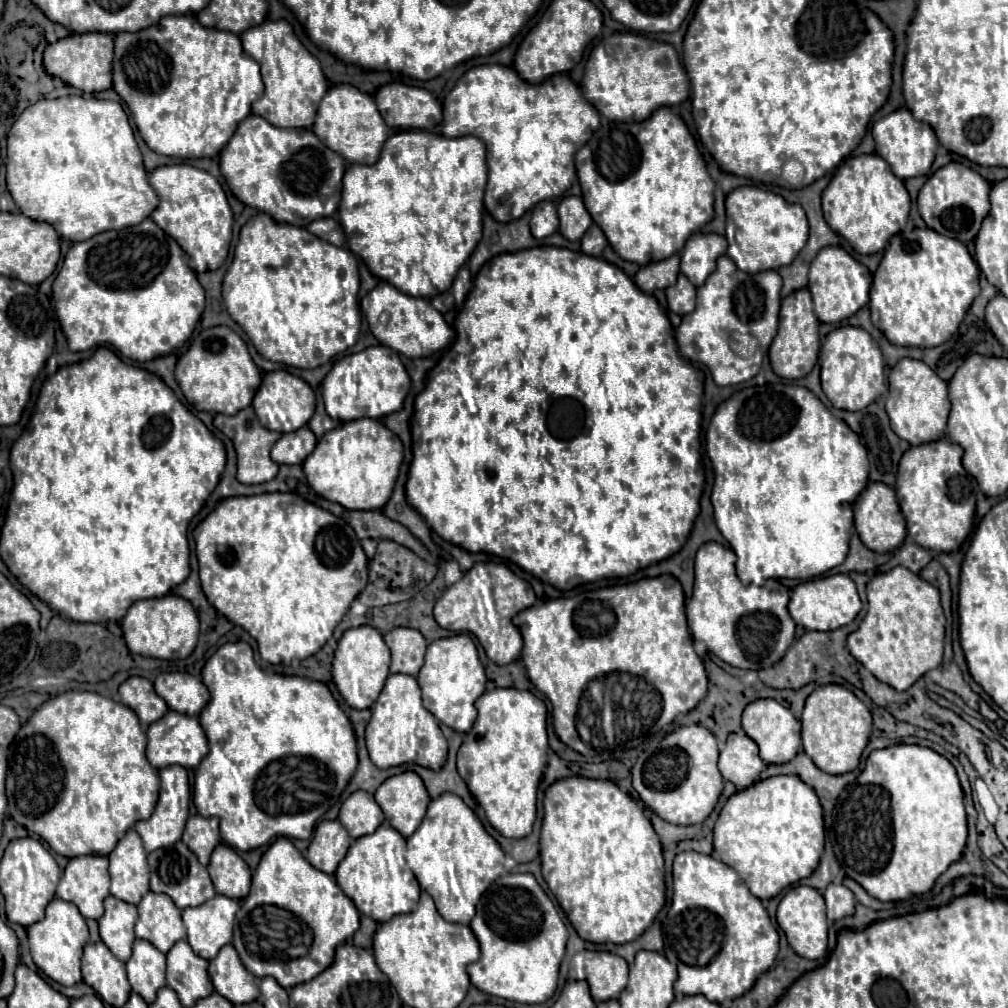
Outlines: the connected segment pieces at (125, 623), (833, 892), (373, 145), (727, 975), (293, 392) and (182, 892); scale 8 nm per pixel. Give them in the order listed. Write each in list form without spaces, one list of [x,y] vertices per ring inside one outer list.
[[[171,593],[157,599],[135,601],[129,607],[127,615],[121,619],[121,627],[131,653],[157,657],[157,659],[187,657],[195,649],[197,637],[199,637],[199,619],[193,605],[187,599],[179,595],[171,595]]]
[[[831,883],[831,885],[827,885],[827,891],[823,897],[827,903],[827,919],[829,921],[837,921],[847,915],[853,915],[855,897],[853,897],[853,891],[849,891],[849,887],[845,887],[841,883]]]
[[[333,85],[319,103],[317,119],[313,123],[313,133],[329,149],[345,157],[345,161],[373,165],[379,159],[379,151],[389,135],[389,127],[381,119],[371,95],[361,93],[353,85]]]
[[[697,851],[679,853],[673,861],[673,903],[663,921],[665,957],[677,965],[679,977],[675,991],[683,995],[705,995],[713,1003],[721,1003],[727,997],[741,997],[753,987],[757,977],[765,973],[779,951],[779,935],[769,921],[762,902],[749,891],[745,881],[725,863],[713,855],[701,855]]]
[[[285,369],[271,371],[271,373],[263,375],[261,387],[257,389],[257,395],[253,399],[253,409],[263,427],[267,427],[271,431],[289,433],[289,431],[295,431],[299,427],[307,425],[307,421],[311,419],[311,415],[315,411],[315,393],[301,377],[291,375]]]
[[[177,841],[171,847],[151,851],[149,853],[149,869],[151,869],[151,891],[169,895],[179,909],[201,905],[215,895],[215,887],[211,883],[207,867],[203,867],[197,861],[197,857],[181,841]]]

